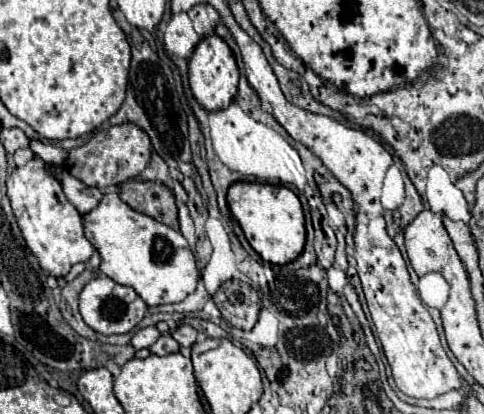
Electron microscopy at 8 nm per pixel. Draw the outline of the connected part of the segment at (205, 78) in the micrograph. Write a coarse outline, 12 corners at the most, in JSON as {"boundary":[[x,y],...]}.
{"boundary":[[219,35],[189,57],[193,97],[207,111],[235,99],[239,67]]}

